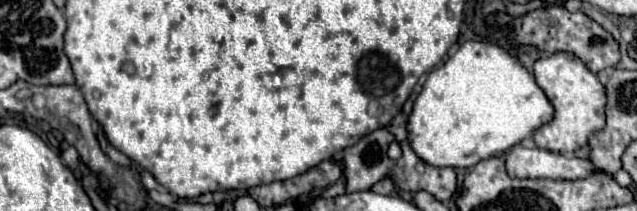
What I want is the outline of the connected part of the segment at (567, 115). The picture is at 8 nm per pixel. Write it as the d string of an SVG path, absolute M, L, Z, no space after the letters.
M556 52L534 62L534 78L536 84L544 90L546 98L554 106L554 116L550 122L534 130L532 140L538 148L560 152L560 154L574 154L580 146L588 144L588 138L598 132L604 124L604 108L606 108L606 90L592 74L582 60L570 56L570 52Z

